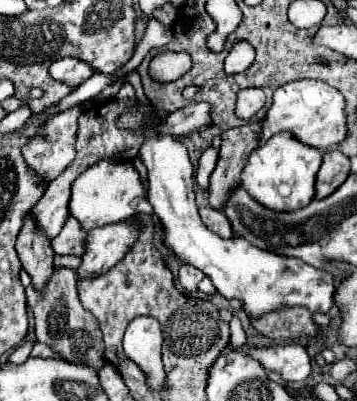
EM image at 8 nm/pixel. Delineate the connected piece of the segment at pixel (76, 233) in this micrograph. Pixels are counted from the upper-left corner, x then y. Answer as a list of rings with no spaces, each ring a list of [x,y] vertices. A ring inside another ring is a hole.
[[[68,217],[62,231],[52,239],[52,249],[58,255],[82,255],[84,251],[84,235],[82,227],[74,217]]]

